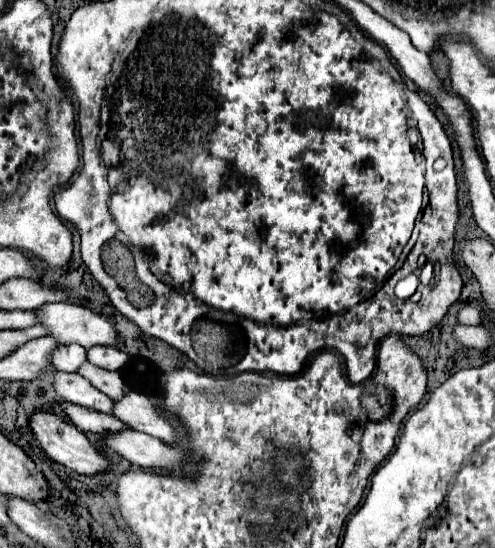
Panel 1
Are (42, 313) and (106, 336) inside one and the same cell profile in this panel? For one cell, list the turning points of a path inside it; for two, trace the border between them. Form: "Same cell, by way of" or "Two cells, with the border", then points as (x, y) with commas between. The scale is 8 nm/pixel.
Same cell, by way of (95, 337)

